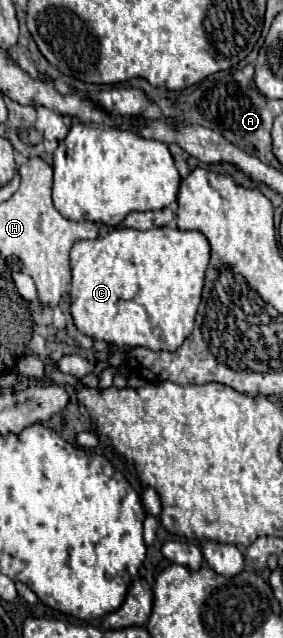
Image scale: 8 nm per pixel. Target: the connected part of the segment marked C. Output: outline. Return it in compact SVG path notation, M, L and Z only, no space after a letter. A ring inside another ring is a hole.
M117 228L97 240L77 242L71 248L71 316L75 326L95 338L113 346L145 346L151 350L177 350L183 340L193 332L193 320L201 304L201 292L205 284L205 268L209 264L209 242L201 232L179 230L179 228L153 228L153 230L131 230Z

